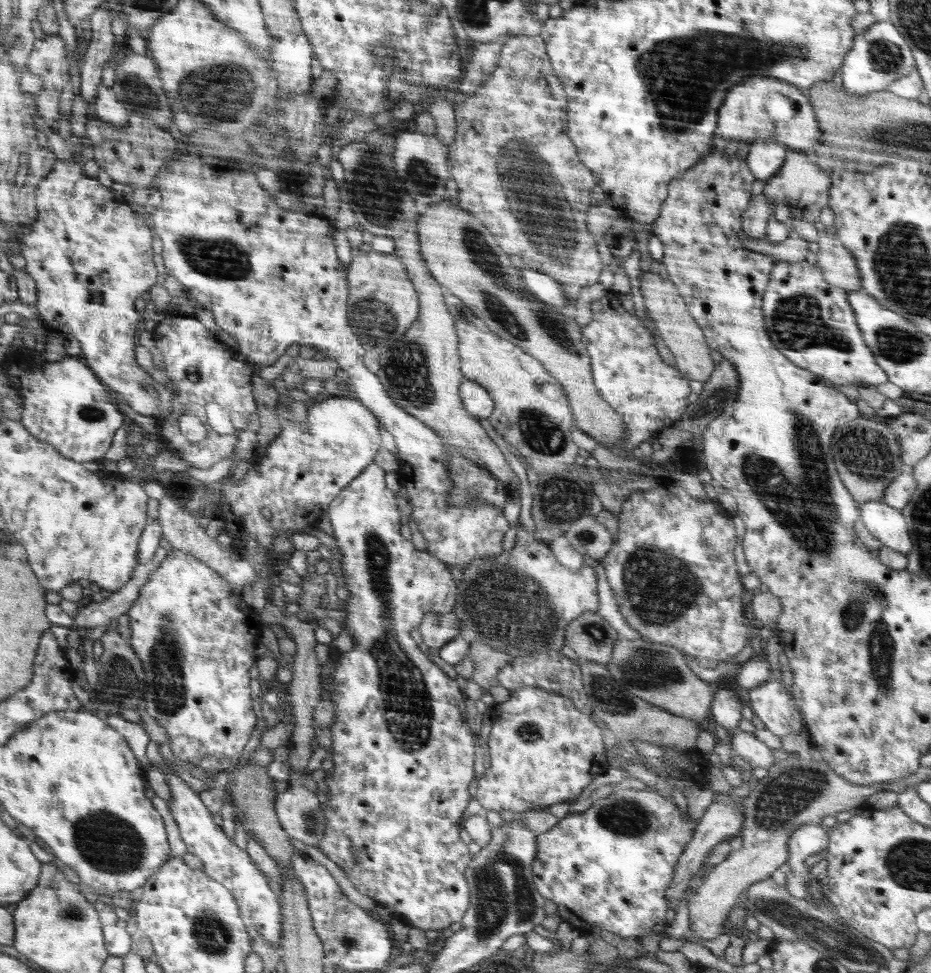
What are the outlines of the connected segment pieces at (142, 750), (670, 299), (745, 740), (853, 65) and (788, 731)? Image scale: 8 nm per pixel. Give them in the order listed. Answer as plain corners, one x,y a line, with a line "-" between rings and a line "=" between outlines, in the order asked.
110,716
107,724
124,736
128,747
132,750
134,757
138,759
141,770
147,771
152,767
146,756
147,745
150,744
149,734
145,731
142,724
135,724
124,720
121,716
=
652,272
640,273
640,292
644,298
645,310
648,310
652,322
664,344
672,351
676,360
676,368
685,373
690,380
705,382
716,370
716,365
710,357
711,348
706,345
700,325
688,314
684,297
678,294
676,285
670,279
=
737,727
733,729
733,738
730,740
732,740
733,753
746,761
752,769
769,770
774,766
775,758
772,750
764,742
760,742
754,734
744,732
=
876,21
853,39
853,48
845,56
840,69
843,87
847,93
853,97
861,97
889,90
889,84
910,74
915,69
915,60
909,44
906,44
905,37
898,32
892,21
=
775,678
748,690
746,703
754,715
776,736
796,736
803,728
803,716
787,688

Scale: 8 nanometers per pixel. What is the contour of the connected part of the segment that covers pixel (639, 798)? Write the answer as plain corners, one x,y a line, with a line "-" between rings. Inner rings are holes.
619,787
618,790
610,793
608,797
594,800
593,805
591,805
586,812
575,814
568,813
565,818
557,822
552,830
537,835
538,851
536,860
532,864
532,876
534,877
534,883
538,891
540,891
541,895
544,896
546,900
550,900
553,905
552,914
556,915
558,920
566,922
566,924
583,932
608,930
608,932
617,934
622,938
632,938
632,936
641,938
649,934
665,934
664,930
669,926
666,921
668,908
666,908
667,897
665,896
665,892
668,890
670,883
673,882
675,871
674,858
676,858
676,862
678,862
678,859
681,858
682,846
688,846
693,838
694,832
692,830
696,829
694,821
688,816
688,812
687,814
682,814
681,811
678,811
673,797
669,794
670,791
662,788
637,790
636,788
624,789

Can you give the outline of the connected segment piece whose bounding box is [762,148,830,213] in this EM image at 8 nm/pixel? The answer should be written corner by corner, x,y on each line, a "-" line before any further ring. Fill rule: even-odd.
788,148
785,163
778,173
765,181
762,194
774,213
778,204
785,204
791,210
812,206
828,188
830,176
818,166
812,166
806,154

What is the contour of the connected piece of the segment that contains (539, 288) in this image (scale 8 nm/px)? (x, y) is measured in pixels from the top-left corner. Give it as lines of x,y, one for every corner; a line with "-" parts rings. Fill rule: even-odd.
532,268
522,270
522,276
526,276
526,286
530,288
530,292
534,292
534,296
537,296
538,300
544,304
559,310
567,305
565,288
560,282
556,284
554,278
546,276
542,272
536,272

